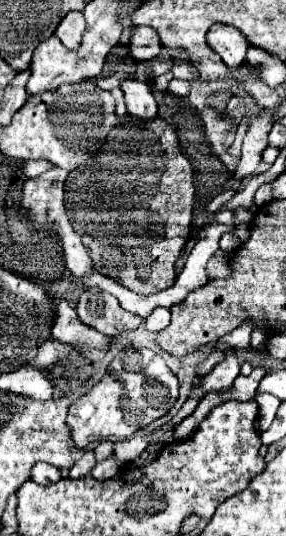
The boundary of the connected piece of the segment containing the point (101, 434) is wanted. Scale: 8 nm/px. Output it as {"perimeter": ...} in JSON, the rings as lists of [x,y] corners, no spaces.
{"perimeter":[[[126,346],[116,354],[108,372],[84,396],[80,396],[68,412],[68,426],[76,448],[86,448],[94,440],[130,438],[156,418],[164,416],[178,398],[178,380],[166,362],[148,348]]]}

